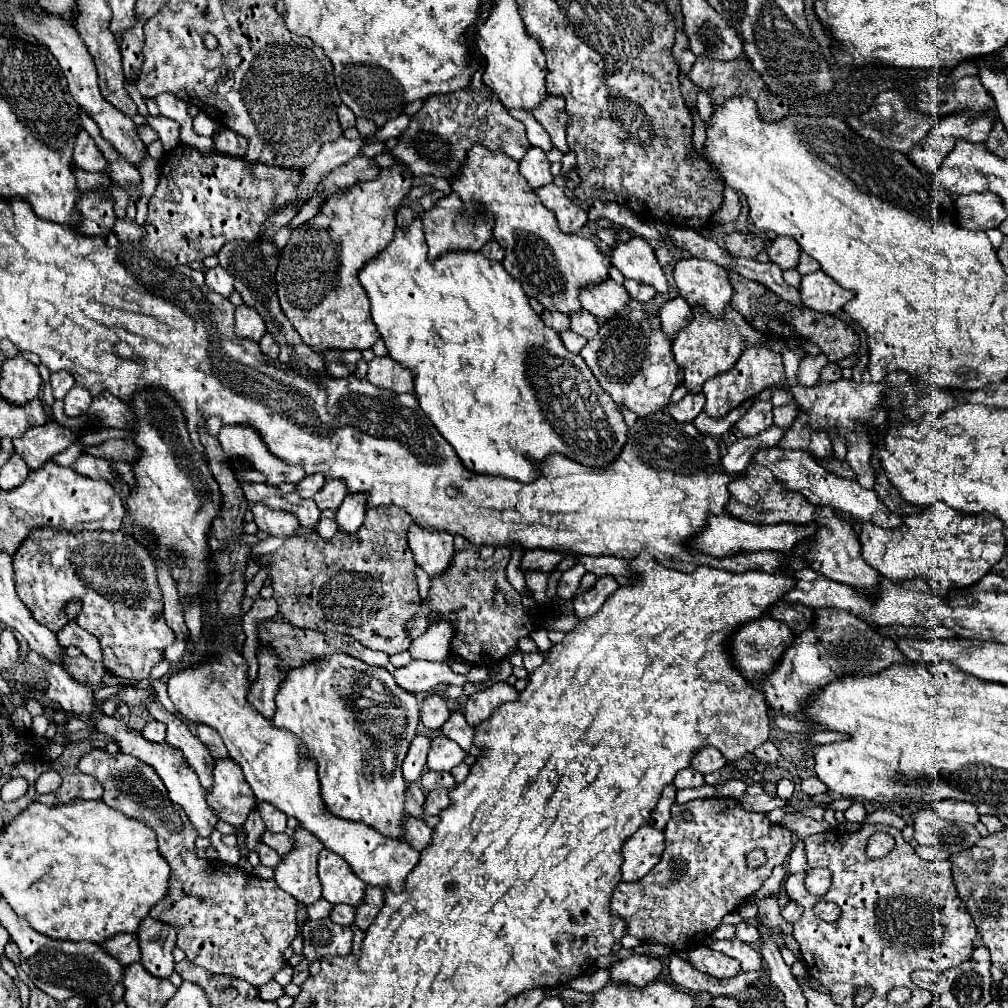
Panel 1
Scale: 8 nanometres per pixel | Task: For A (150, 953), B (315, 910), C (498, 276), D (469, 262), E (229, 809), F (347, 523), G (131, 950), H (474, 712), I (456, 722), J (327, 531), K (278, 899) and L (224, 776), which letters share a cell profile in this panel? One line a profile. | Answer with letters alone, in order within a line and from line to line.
A
B
C D
E L
F
G
H
I
J
K

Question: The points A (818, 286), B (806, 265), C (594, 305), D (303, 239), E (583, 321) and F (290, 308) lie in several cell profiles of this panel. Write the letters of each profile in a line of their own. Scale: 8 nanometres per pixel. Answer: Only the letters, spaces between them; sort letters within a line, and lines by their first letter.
A
B
C
D F
E

